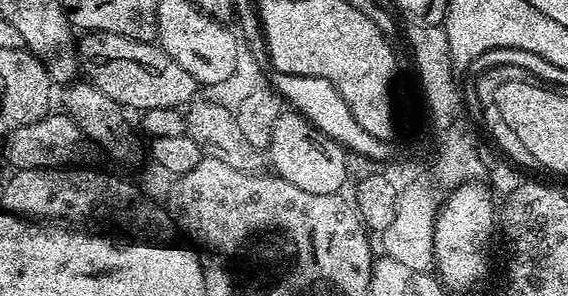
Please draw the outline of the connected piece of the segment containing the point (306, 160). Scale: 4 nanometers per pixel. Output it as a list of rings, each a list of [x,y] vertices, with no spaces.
[[[294,109],[283,110],[280,117],[276,117],[276,125],[272,128],[272,141],[268,148],[268,163],[273,170],[296,189],[304,189],[304,193],[324,193],[325,195],[337,195],[346,183],[346,157],[348,151],[332,138],[327,138],[304,116]]]

